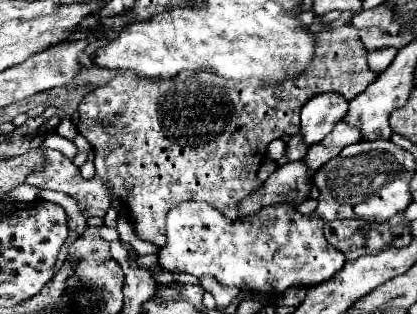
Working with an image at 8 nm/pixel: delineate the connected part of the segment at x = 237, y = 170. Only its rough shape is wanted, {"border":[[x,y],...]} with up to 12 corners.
{"border":[[317,33],[281,83],[123,71],[79,103],[137,237],[193,199],[235,219],[309,97],[377,75]]}

